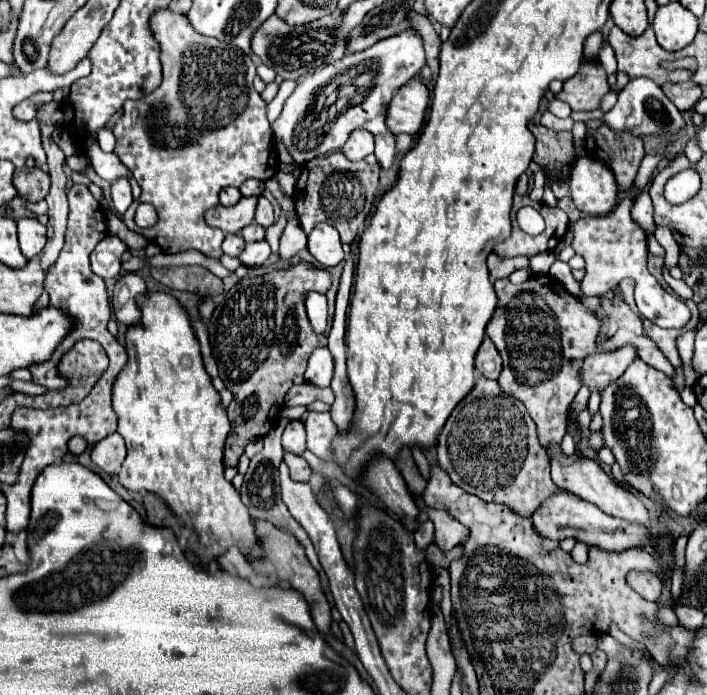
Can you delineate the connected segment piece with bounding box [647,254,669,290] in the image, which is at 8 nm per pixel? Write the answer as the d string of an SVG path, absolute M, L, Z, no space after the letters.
M649 256L647 258L647 268L649 268L649 272L657 278L657 282L661 282L661 286L665 288L665 290L669 290L669 286L667 286L667 282L663 280L663 276L661 276L661 268L663 268L663 256Z

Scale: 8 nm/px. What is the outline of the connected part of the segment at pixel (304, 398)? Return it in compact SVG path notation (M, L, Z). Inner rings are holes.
M301 384L301 386L293 386L287 396L285 396L285 404L287 406L307 406L315 400L321 400L325 404L333 404L333 392L329 388L317 388L317 386L311 386L311 384Z

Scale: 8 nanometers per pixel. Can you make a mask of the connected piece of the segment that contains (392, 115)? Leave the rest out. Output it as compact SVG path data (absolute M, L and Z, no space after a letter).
M413 78L393 96L387 110L387 126L393 134L411 134L415 136L425 120L425 110L429 106L427 86Z

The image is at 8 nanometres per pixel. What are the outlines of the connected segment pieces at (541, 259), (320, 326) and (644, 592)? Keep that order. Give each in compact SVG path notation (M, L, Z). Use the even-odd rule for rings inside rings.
M541 252L541 254L535 254L529 258L529 268L533 274L547 274L551 264L555 262L555 254L553 252Z
M307 292L305 294L305 310L307 310L307 318L309 318L313 330L317 334L323 334L325 326L327 326L327 298L325 298L325 294Z
M633 572L633 574L629 574L629 584L633 586L633 590L641 598L645 598L649 602L657 602L659 596L661 596L661 590L663 590L661 580L657 580L653 574L637 574L637 572Z

